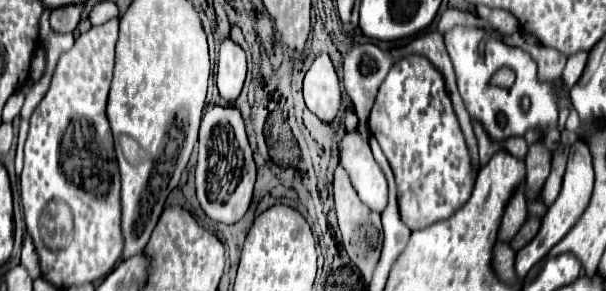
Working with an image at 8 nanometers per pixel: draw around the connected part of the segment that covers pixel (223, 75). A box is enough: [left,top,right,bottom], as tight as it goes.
[215,38,247,102]

